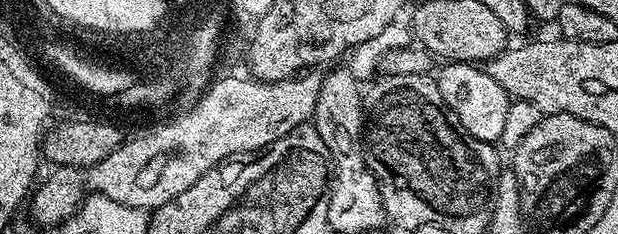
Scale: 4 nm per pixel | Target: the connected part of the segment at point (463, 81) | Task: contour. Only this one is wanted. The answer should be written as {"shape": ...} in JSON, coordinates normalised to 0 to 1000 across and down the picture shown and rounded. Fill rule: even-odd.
{"shape":[[[723,269],[715,286],[718,295],[707,312],[714,423],[728,496],[739,521],[741,547],[754,581],[770,585],[775,603],[806,607],[811,538],[817,530],[817,491],[828,436],[811,355],[793,329],[786,291],[769,269]]]}

